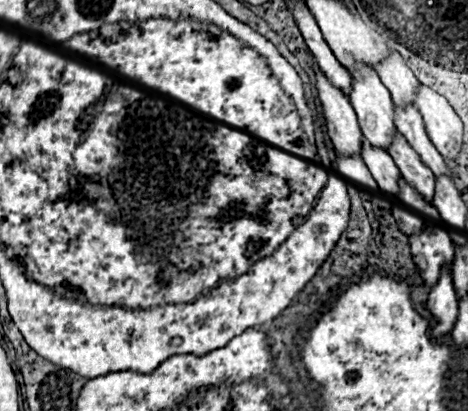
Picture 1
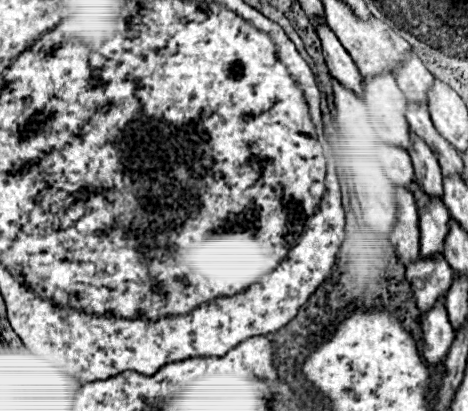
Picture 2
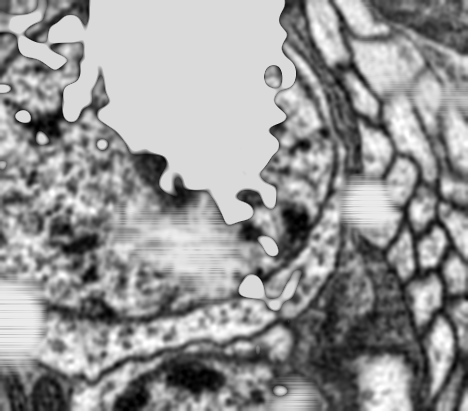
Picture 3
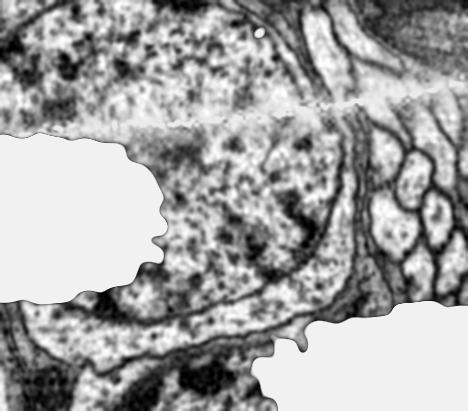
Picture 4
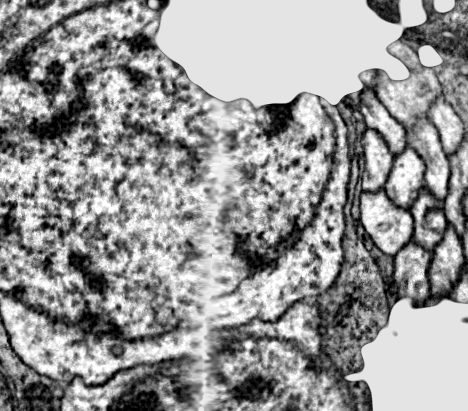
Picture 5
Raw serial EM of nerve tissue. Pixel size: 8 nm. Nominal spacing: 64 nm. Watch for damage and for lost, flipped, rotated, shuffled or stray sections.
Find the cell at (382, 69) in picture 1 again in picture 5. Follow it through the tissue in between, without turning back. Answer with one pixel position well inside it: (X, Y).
(451, 127)

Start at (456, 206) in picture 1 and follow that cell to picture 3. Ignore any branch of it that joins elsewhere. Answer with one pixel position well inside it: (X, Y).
(457, 223)

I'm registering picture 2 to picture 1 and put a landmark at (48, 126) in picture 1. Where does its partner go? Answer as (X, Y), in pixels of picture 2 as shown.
(43, 139)

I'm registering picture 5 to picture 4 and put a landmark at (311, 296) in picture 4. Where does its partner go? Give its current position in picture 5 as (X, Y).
(299, 285)

